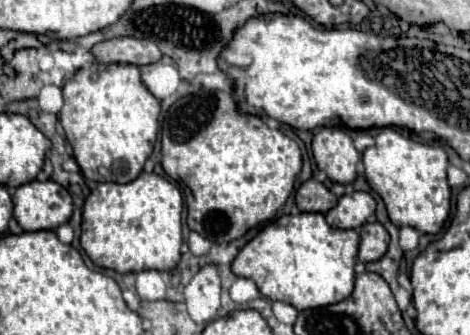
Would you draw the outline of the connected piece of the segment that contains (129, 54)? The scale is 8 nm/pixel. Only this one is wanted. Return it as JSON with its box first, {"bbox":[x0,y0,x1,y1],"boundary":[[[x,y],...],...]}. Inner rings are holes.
{"bbox":[91,37,161,67],"boundary":[[[135,37],[103,39],[101,43],[93,45],[91,53],[101,63],[131,63],[137,67],[157,63],[161,59],[161,51],[153,41]]]}

